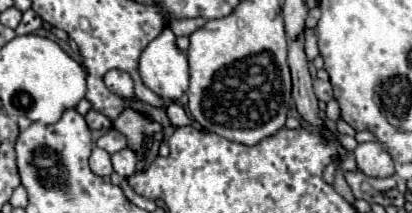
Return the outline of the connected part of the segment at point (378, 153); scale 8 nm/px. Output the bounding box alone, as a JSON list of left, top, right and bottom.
[355,142,395,176]

